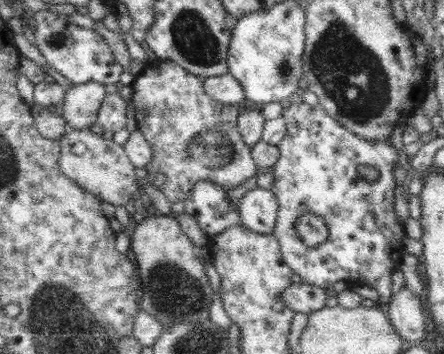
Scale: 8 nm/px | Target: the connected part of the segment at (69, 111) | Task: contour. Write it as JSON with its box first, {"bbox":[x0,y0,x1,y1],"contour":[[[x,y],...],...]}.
{"bbox":[62,82,106,130],"contour":[[[98,82],[73,85],[67,89],[65,102],[62,104],[62,116],[74,130],[90,129],[94,122],[99,123],[99,110],[106,99],[106,86]]]}

